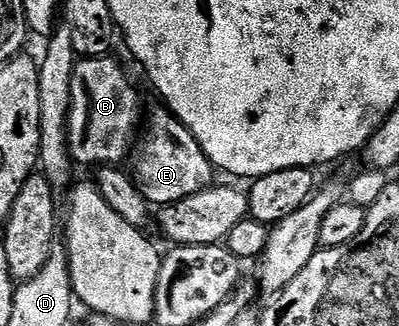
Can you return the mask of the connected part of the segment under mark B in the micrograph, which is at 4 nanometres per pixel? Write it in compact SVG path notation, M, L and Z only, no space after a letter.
M114 57L79 58L75 62L72 73L72 105L68 121L70 158L75 164L121 164L121 159L131 154L136 132L143 119L142 99L138 96L129 73L114 60Z

